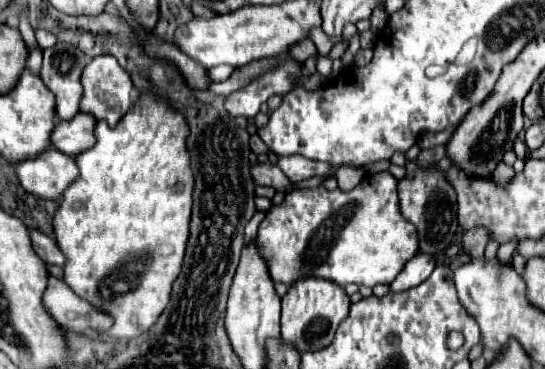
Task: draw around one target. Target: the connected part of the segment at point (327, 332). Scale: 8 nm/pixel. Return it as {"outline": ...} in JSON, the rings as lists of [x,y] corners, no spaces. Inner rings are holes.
{"outline":[[[304,278],[302,282],[294,282],[294,286],[290,286],[288,292],[282,296],[282,338],[292,340],[292,344],[300,352],[320,350],[334,340],[338,324],[348,316],[348,308],[350,308],[350,298],[344,292],[344,288],[334,286],[334,282],[326,282],[326,278]]]}

